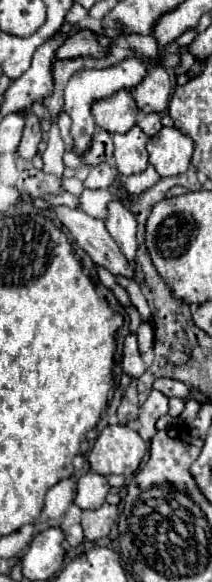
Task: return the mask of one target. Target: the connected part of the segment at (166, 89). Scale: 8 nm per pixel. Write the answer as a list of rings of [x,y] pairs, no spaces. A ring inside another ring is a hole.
[[[153,66],[147,78],[133,90],[133,98],[139,110],[145,114],[165,112],[171,98],[171,82],[167,70],[163,66]]]

